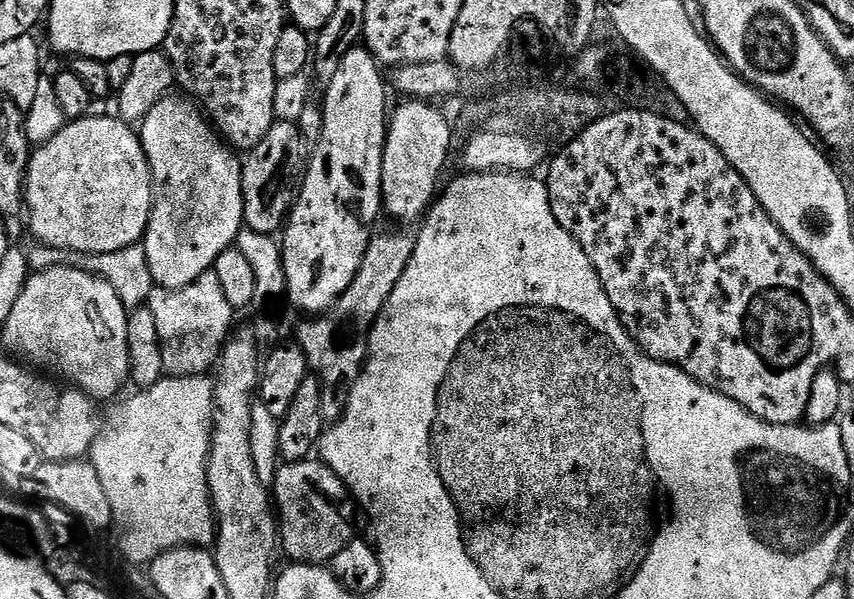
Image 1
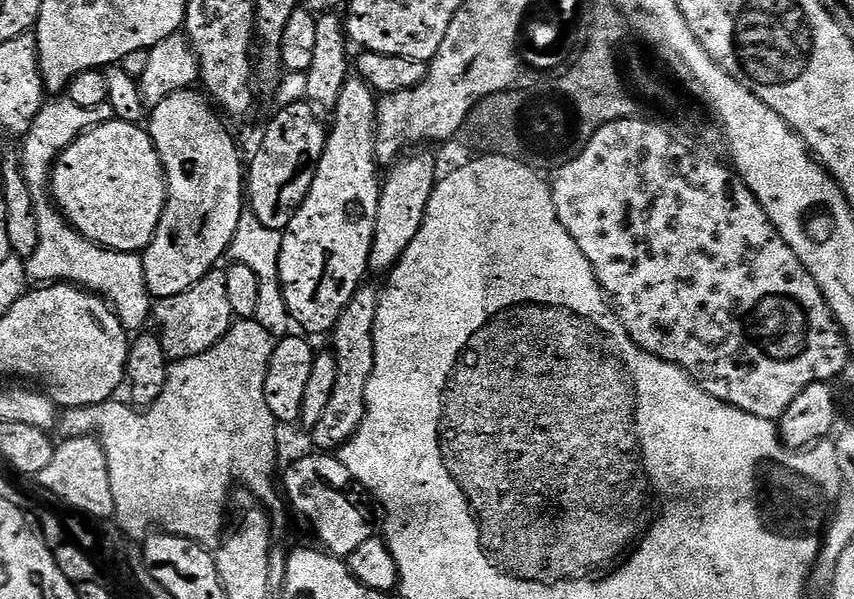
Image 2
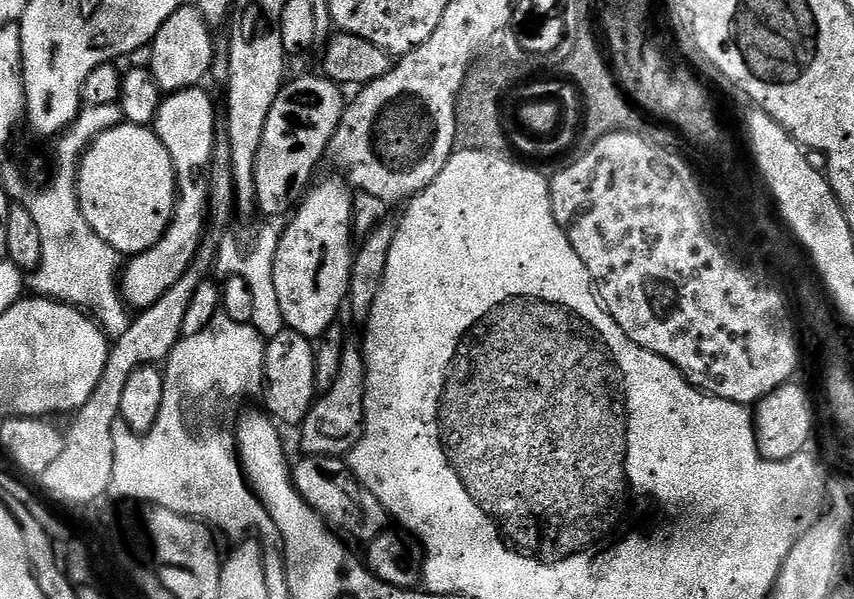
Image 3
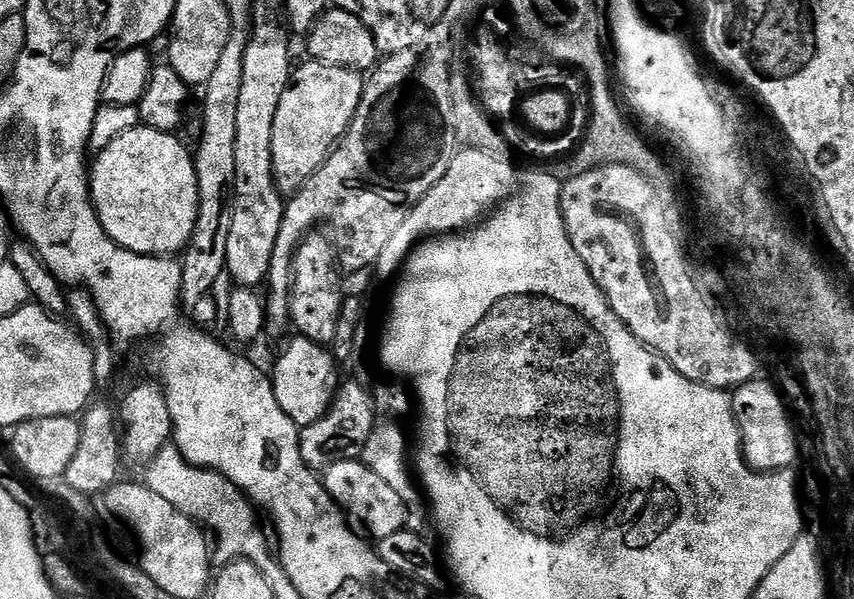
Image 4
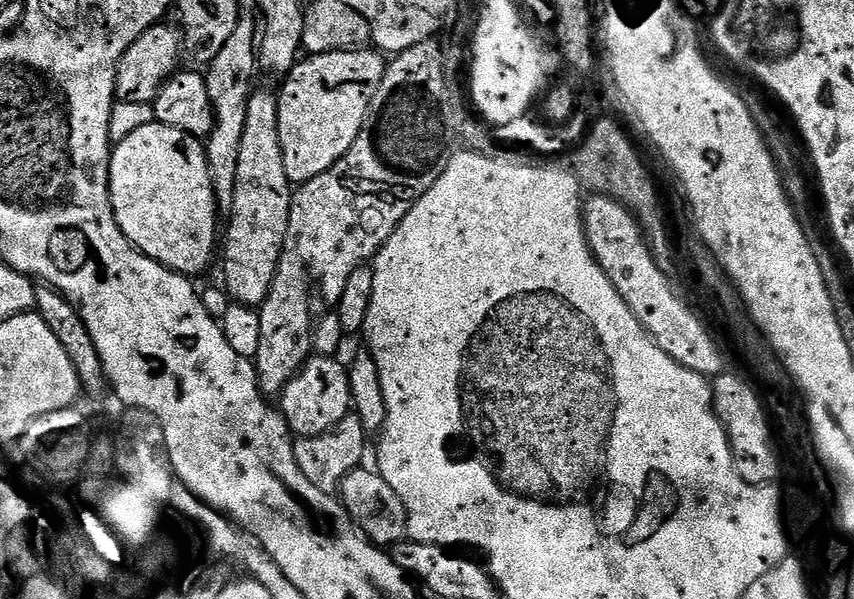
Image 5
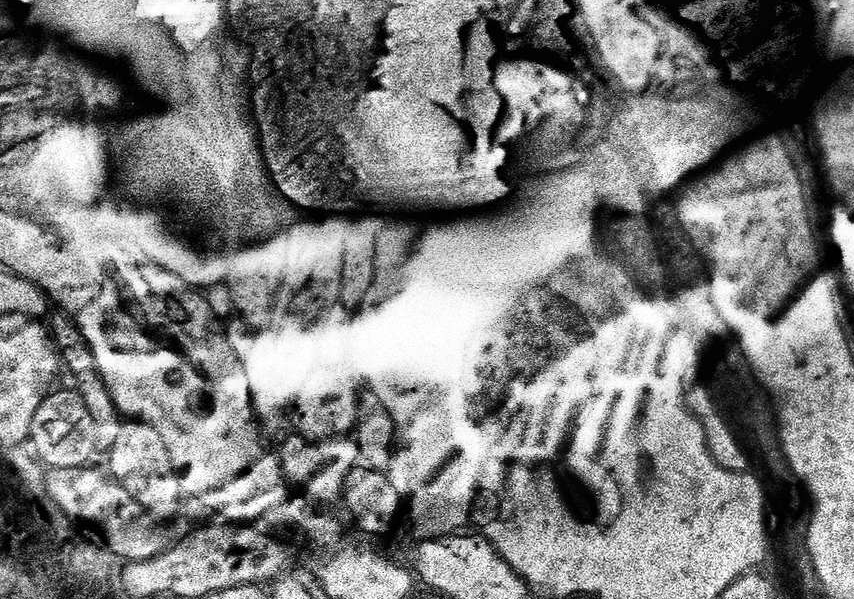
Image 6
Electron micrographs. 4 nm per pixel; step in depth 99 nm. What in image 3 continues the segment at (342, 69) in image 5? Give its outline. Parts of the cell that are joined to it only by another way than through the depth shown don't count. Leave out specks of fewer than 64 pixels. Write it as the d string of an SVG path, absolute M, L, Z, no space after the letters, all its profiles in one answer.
M317 74L289 79L278 98L274 98L256 159L256 199L258 208L266 215L287 217L309 191L312 175L320 159L325 159L328 143L344 117L346 96L344 100L340 92L343 92L341 85Z

